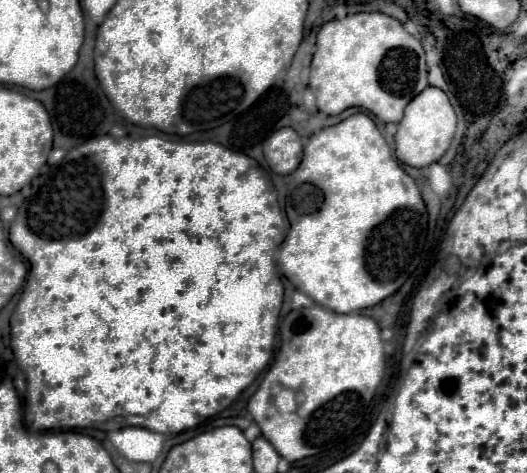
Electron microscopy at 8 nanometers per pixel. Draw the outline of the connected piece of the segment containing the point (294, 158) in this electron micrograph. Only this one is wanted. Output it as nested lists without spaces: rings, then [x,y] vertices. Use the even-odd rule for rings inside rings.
[[[280,128],[264,142],[264,158],[276,174],[290,174],[302,160],[302,142],[294,128]]]

